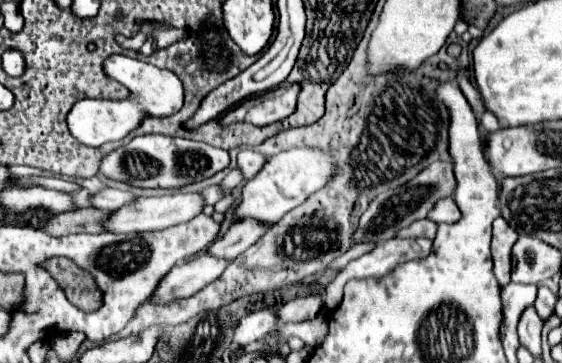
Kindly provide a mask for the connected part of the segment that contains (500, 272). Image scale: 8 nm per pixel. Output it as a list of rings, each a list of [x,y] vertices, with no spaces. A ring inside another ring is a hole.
[[[498,217],[494,221],[494,233],[492,233],[492,259],[494,259],[494,275],[498,283],[504,287],[511,280],[512,271],[512,245],[516,243],[518,233],[502,219]]]

